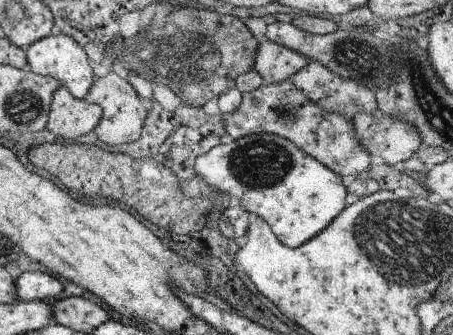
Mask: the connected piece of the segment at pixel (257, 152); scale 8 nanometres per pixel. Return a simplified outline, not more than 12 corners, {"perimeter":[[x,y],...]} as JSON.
{"perimeter":[[247,135],[197,158],[292,249],[348,204],[338,174],[286,138]]}

